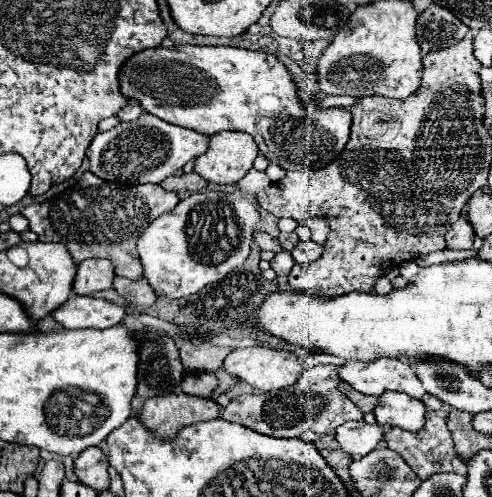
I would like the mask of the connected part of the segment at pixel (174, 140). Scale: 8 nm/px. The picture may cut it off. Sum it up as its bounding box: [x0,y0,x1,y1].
[90,112,210,184]

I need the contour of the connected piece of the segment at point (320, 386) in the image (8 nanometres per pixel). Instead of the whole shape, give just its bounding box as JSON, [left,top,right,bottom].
[222,364,362,438]

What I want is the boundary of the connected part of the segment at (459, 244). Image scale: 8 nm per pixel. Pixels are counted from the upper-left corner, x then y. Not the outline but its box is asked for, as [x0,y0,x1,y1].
[446,216,476,250]

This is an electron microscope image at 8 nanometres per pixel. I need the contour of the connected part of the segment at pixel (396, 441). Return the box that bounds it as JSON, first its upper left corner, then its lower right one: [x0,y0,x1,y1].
[384,408,456,480]

